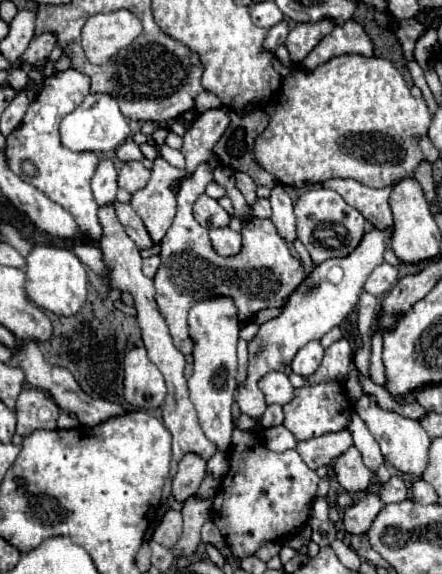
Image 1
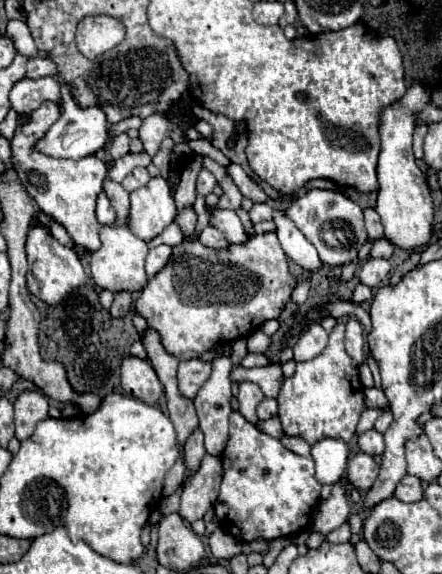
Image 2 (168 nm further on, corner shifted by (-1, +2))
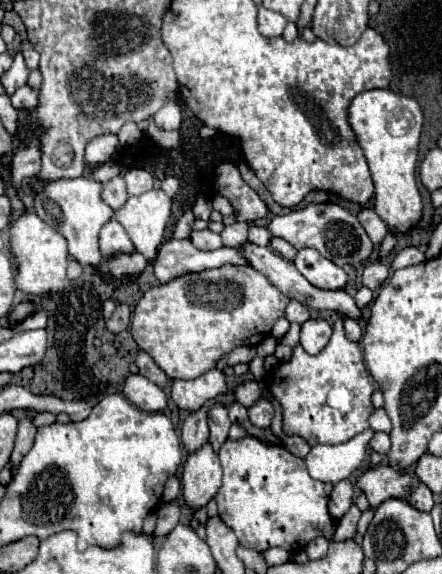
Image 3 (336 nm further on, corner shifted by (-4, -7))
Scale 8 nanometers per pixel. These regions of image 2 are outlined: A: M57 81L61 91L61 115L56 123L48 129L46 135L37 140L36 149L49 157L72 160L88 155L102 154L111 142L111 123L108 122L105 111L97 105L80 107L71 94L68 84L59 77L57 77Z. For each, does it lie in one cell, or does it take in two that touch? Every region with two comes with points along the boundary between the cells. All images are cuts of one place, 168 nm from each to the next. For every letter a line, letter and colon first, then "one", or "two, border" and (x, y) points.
A: one

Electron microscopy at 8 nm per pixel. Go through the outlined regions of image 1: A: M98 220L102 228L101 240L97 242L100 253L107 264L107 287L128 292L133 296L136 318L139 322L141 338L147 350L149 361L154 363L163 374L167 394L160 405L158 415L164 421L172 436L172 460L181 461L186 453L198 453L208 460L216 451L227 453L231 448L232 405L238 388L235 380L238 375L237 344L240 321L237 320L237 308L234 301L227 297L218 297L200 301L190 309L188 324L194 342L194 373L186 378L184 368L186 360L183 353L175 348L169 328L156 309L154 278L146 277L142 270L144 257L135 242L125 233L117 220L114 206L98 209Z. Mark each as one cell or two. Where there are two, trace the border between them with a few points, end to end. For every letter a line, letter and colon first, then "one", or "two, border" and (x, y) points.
A: two, border (188, 378), (187, 390), (198, 418), (199, 427), (217, 450)

